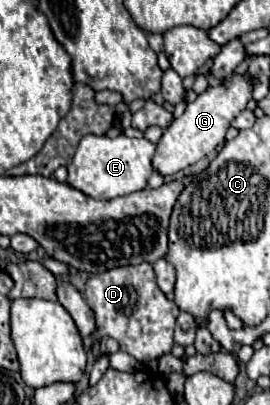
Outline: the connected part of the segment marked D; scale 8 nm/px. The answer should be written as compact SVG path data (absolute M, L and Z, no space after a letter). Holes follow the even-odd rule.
M149 263L141 265L127 265L127 267L117 267L105 273L91 275L85 285L85 299L89 307L95 313L97 319L97 331L95 337L83 339L85 347L91 349L97 337L107 335L117 339L123 351L133 355L139 363L147 363L151 359L159 359L165 353L171 353L173 349L173 327L175 319L179 315L179 307L169 301L163 291L155 283L155 271ZM129 321L137 321L141 327L141 335L137 339L129 337Z

